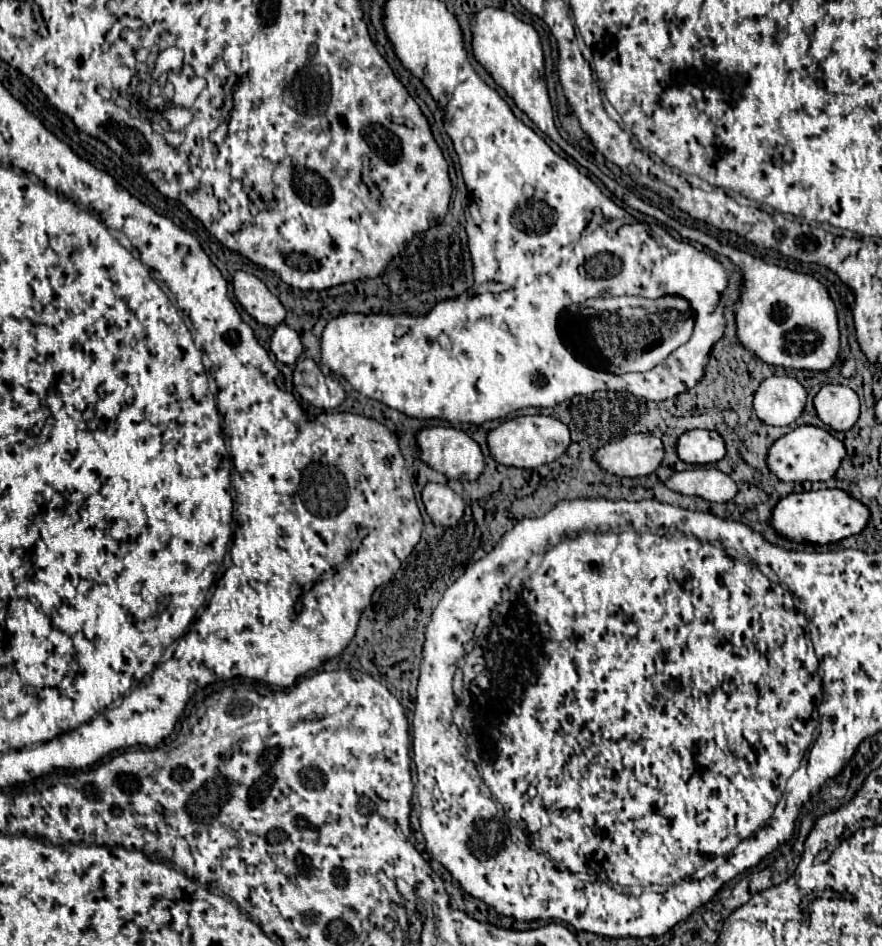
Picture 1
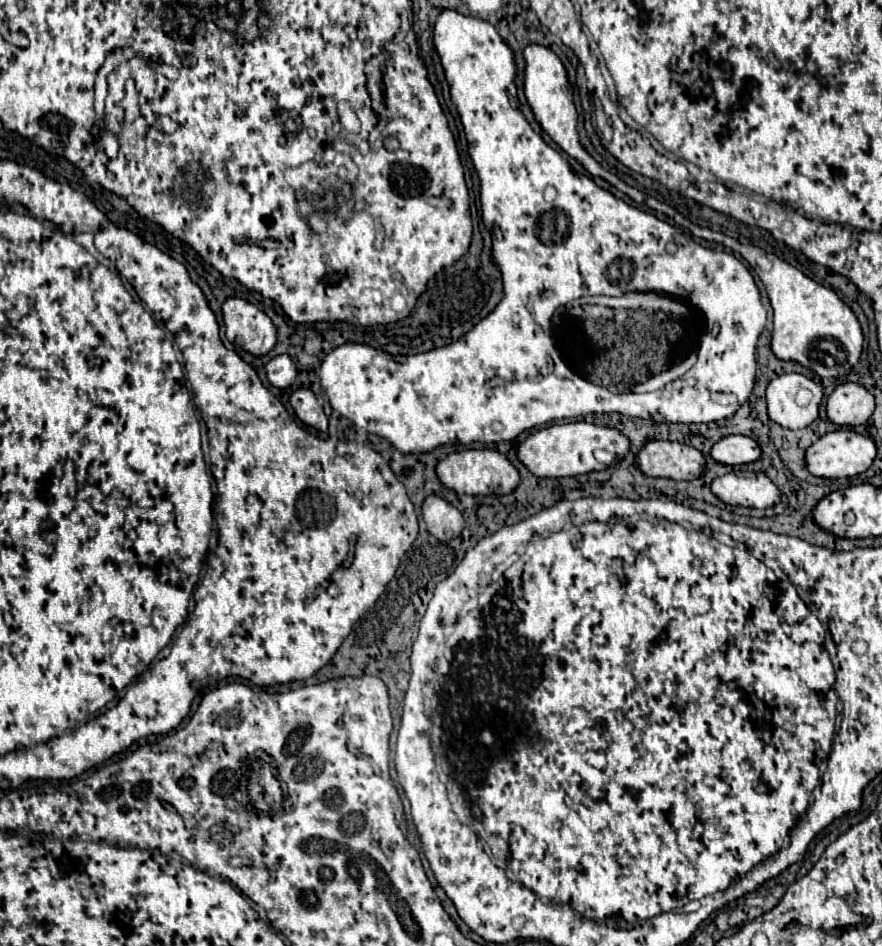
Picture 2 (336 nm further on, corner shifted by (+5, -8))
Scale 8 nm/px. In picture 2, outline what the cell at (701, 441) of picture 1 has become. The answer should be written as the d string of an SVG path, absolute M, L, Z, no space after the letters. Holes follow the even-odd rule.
M728 435L728 437L722 437L718 443L714 443L710 455L716 463L722 463L722 465L744 465L760 457L760 447L750 437Z

